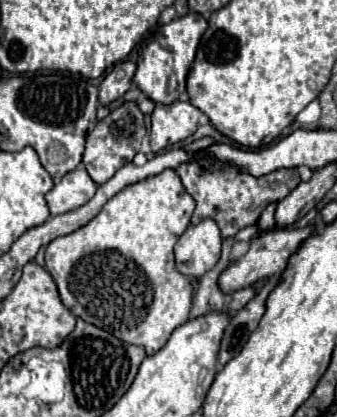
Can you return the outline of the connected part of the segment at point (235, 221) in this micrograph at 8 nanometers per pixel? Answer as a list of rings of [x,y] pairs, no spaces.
[[[198,157],[186,165],[180,165],[178,175],[180,175],[186,191],[196,201],[192,225],[198,225],[202,219],[210,217],[218,223],[222,237],[234,237],[240,229],[244,229],[252,223],[258,223],[260,213],[270,203],[284,199],[300,183],[300,175],[296,169],[278,169],[274,173],[268,173],[268,177],[256,179],[248,173],[236,171],[232,165],[224,165],[224,163],[208,159],[208,157]]]

